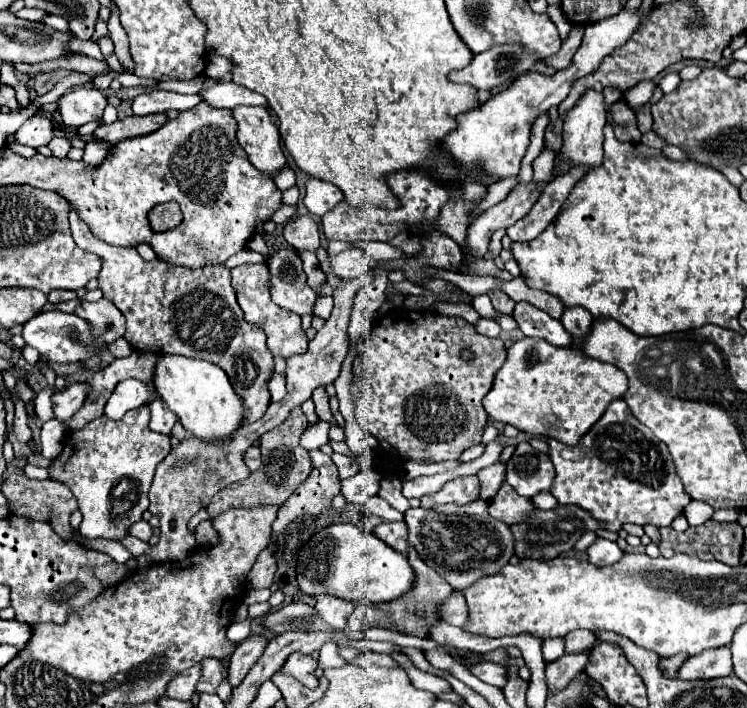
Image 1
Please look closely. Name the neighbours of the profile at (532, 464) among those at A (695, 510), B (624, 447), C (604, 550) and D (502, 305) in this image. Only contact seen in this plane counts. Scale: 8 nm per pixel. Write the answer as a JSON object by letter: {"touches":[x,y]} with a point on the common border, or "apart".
{"A":"apart","B":{"touches":[554,470]},"C":"apart","D":"apart"}

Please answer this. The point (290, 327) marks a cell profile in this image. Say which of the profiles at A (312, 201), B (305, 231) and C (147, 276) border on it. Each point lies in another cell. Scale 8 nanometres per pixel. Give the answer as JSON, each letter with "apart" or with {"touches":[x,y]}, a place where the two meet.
{"A":"apart","B":"apart","C":{"touches":[246,318]}}

